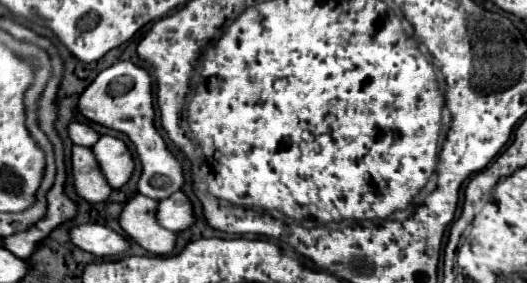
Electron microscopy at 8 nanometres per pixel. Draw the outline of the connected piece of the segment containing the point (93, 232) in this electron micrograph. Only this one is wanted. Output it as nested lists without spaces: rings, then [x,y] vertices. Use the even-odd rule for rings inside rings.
[[[99,223],[75,225],[69,229],[69,235],[71,235],[73,245],[97,257],[111,257],[129,249],[127,241],[121,235],[117,235],[115,231]]]

